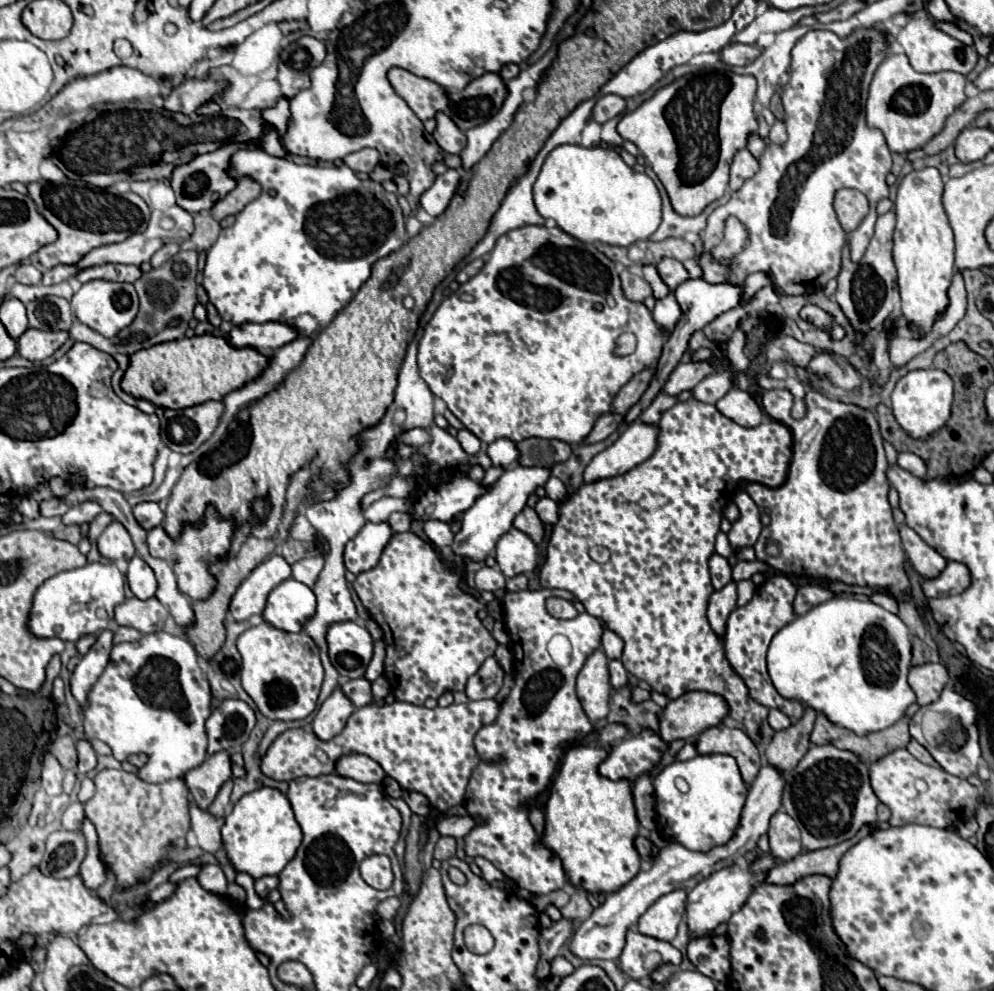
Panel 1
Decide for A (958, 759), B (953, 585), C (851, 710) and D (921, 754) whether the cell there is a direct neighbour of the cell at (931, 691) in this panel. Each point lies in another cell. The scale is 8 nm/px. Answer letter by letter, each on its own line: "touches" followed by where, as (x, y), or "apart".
A: touches (941, 691)
B: apart
C: touches (909, 684)
D: apart

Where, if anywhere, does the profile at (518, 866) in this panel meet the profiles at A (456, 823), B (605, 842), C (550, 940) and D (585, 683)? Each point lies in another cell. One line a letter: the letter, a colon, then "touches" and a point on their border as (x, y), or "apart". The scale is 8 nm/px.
A: touches (474, 826)
B: touches (557, 856)
C: apart
D: touches (576, 690)

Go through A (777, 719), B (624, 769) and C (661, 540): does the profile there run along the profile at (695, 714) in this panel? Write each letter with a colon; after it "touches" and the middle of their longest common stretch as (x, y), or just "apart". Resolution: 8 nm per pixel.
A: apart
B: touches (662, 738)
C: touches (707, 692)

